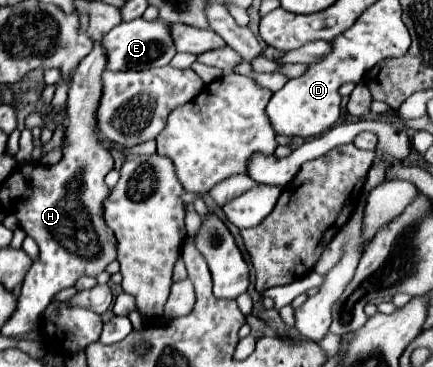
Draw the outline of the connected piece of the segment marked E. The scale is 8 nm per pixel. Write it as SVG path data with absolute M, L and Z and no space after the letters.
M143 18L121 22L103 38L103 48L107 56L107 70L147 70L157 66L167 66L175 56L175 44L171 42L171 34L167 34L167 24L161 20L147 22Z

